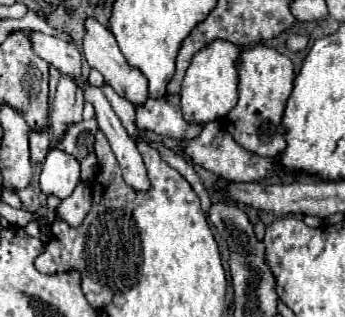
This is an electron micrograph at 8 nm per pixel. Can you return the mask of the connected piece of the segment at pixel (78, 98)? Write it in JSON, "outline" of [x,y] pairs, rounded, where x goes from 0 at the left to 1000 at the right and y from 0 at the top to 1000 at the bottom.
{"outline":[[[180,240],[168,259],[162,309],[151,322],[145,353],[145,416],[151,416],[151,467],[157,448],[168,448],[168,423],[203,397],[203,385],[238,379],[238,328],[243,328],[243,290],[220,265],[209,240]]]}

